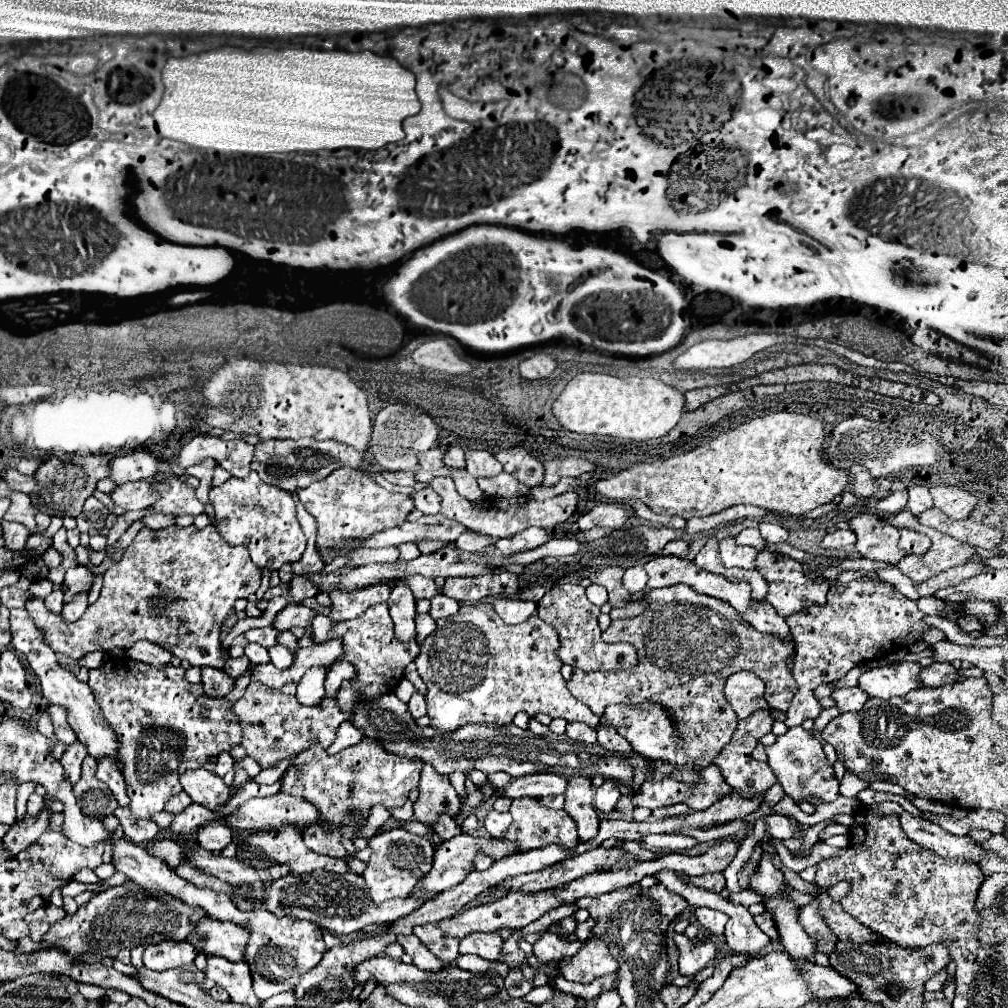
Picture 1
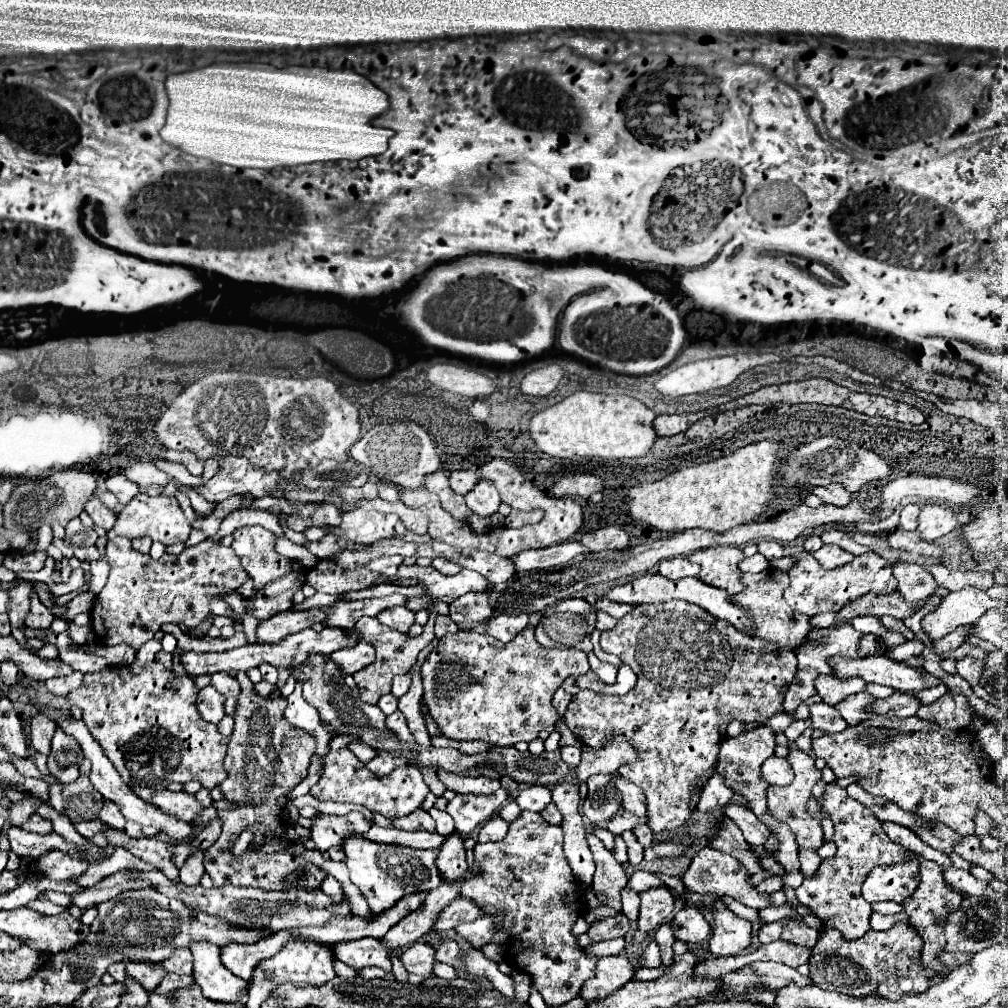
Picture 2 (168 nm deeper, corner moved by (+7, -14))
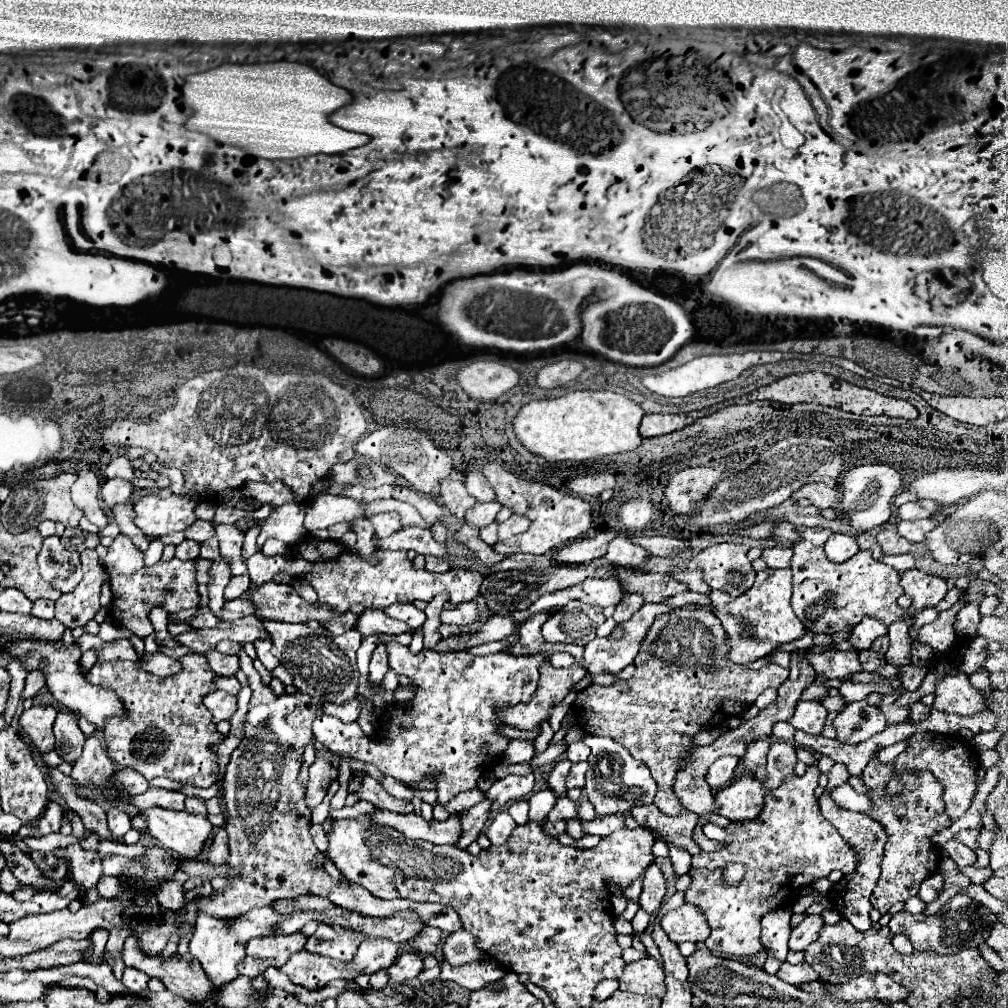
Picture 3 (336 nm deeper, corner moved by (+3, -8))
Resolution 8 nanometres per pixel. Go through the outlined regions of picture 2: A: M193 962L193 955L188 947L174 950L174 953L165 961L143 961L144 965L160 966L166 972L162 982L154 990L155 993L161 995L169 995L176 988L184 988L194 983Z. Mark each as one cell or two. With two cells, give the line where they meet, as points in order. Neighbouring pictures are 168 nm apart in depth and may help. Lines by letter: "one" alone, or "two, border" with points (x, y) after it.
A: two, border (166, 975), (173, 971), (180, 975), (184, 973), (192, 976)

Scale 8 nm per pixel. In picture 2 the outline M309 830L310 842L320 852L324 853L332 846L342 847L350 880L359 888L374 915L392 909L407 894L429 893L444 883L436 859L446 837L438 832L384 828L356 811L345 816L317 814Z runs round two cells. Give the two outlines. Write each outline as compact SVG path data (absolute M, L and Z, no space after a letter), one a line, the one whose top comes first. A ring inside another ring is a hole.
M350 812L345 816L335 816L335 815L323 815L317 814L313 818L313 823L310 827L310 842L313 848L324 853L328 851L332 846L340 847L342 841L345 841L345 837L349 837L351 833L357 833L362 835L362 837L367 838L367 841L377 842L379 844L394 844L397 846L407 846L409 848L415 849L439 849L444 841L446 841L445 836L441 836L438 832L428 832L428 830L413 830L404 831L395 827L384 828L382 826L377 826L374 824L373 820L368 820L366 816L362 815L361 812Z
M357 833L345 837L341 847L346 855L343 861L350 871L350 880L359 888L374 915L392 909L392 906L407 894L429 893L444 883L443 876L436 866L439 849L415 849L394 844L379 844L367 841L367 838Z

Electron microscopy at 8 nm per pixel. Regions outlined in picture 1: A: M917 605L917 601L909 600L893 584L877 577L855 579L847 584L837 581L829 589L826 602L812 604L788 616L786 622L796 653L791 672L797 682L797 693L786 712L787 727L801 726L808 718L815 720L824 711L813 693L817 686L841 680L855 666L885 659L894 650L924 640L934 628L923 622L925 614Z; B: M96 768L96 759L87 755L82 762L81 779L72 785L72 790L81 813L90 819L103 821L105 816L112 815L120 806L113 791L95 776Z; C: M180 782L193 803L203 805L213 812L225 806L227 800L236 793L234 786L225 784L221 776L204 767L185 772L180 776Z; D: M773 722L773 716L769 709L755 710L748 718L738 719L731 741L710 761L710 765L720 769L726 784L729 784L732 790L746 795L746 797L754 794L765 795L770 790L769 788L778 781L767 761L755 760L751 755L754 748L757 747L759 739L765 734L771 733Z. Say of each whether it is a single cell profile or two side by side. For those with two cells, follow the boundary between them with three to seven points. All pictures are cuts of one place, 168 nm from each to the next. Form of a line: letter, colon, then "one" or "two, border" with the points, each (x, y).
A: one
B: one
C: one
D: one

